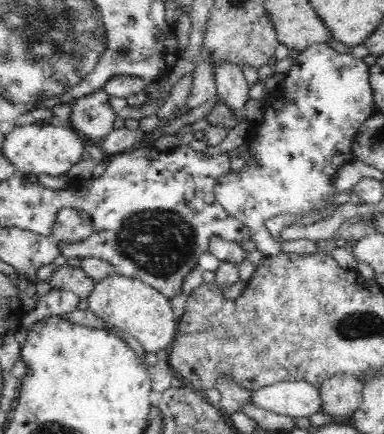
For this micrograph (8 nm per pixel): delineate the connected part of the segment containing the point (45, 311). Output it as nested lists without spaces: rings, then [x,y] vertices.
[[[54,288],[38,299],[36,310],[22,313],[22,327],[29,331],[36,322],[50,315],[66,315],[78,308],[78,295],[66,289]]]

